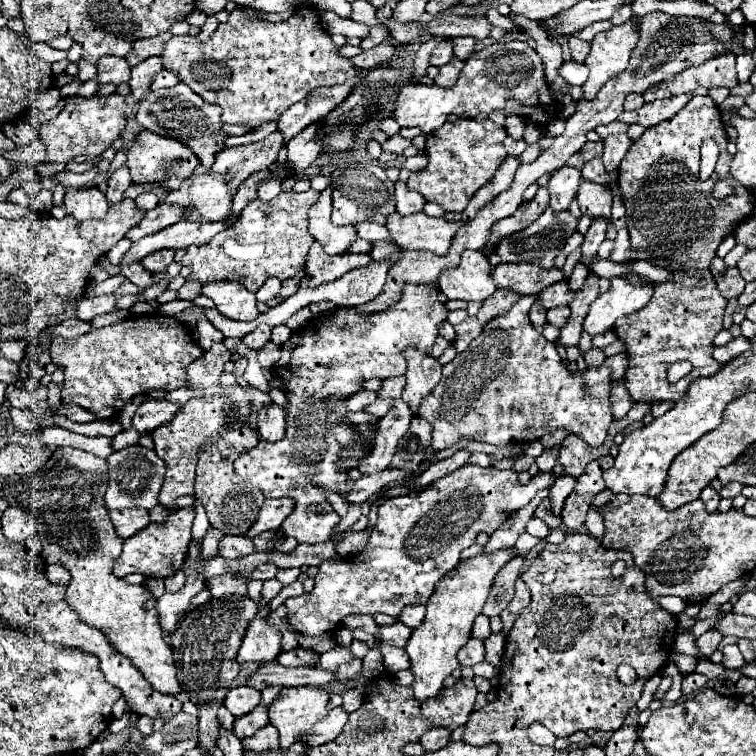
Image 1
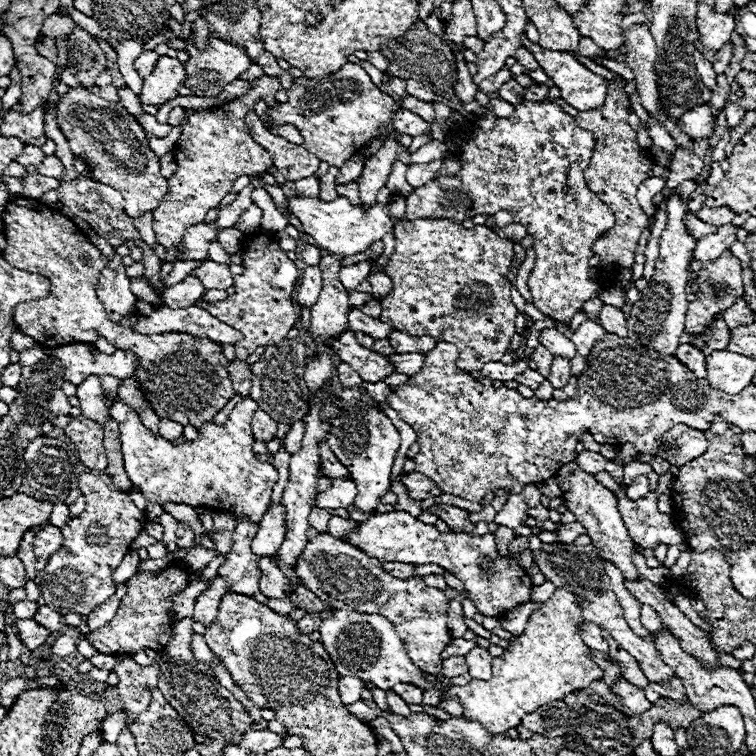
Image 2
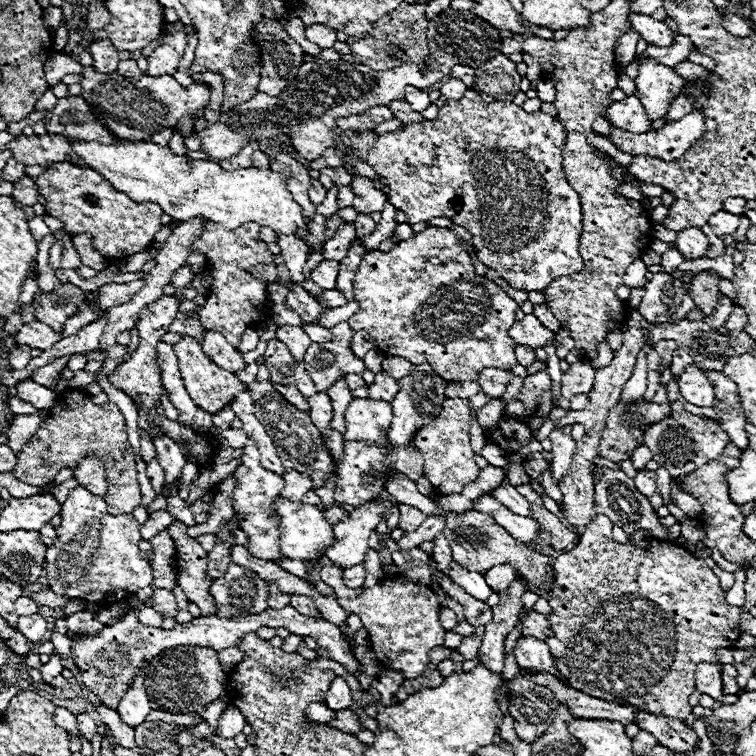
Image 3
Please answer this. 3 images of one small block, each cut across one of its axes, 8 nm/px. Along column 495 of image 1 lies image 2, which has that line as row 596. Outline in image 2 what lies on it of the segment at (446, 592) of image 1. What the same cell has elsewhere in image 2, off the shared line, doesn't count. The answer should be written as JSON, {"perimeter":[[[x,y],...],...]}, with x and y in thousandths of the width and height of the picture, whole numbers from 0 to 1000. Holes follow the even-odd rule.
{"perimeter":[[[738,778],[733,783],[733,788],[717,799],[717,804],[712,804],[701,812],[696,836],[690,841],[685,841],[683,849],[675,849],[675,857],[667,860],[664,868],[653,870],[653,876],[651,876],[653,892],[651,892],[648,902],[622,899],[622,905],[616,905],[616,907],[598,907],[598,913],[593,918],[608,923],[616,952],[640,955],[640,960],[646,960],[646,966],[651,966],[651,971],[669,968],[675,960],[683,963],[688,958],[688,952],[693,950],[693,944],[709,942],[714,934],[728,931],[733,926],[743,926],[746,918],[778,910],[786,899],[799,897],[799,886],[780,870],[780,857],[772,852],[772,847],[765,836],[765,831],[770,825],[772,825],[772,817],[770,817],[770,802],[767,802],[765,791],[757,783]]]}

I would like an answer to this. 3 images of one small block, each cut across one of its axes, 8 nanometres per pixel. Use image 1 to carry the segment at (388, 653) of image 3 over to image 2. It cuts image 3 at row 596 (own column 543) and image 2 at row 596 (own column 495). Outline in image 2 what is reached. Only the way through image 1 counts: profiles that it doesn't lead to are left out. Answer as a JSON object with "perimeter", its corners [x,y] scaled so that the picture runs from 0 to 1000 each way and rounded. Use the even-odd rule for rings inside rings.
{"perimeter":[[[421,706],[407,717],[402,733],[397,733],[392,759],[397,765],[397,772],[407,775],[423,794],[429,794],[439,804],[503,812],[513,817],[524,828],[524,836],[534,849],[534,857],[540,860],[545,876],[550,876],[550,881],[556,881],[561,889],[579,894],[585,889],[582,865],[598,849],[598,839],[590,828],[593,791],[585,780],[563,775],[558,765],[526,767],[500,746],[500,738],[489,738],[476,725],[437,706]]]}

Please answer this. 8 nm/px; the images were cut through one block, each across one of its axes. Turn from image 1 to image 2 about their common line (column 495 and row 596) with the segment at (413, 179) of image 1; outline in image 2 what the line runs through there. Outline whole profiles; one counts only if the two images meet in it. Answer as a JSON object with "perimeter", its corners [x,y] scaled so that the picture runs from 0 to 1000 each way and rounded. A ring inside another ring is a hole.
{"perimeter":[[[228,741],[217,754],[209,759],[204,757],[180,757],[169,770],[167,770],[167,786],[151,812],[151,817],[122,836],[116,847],[127,854],[132,865],[177,865],[185,860],[206,860],[214,862],[214,857],[222,852],[228,841],[228,815],[225,807],[230,802],[230,786],[243,780],[249,775],[249,759],[251,751],[241,741]]]}

